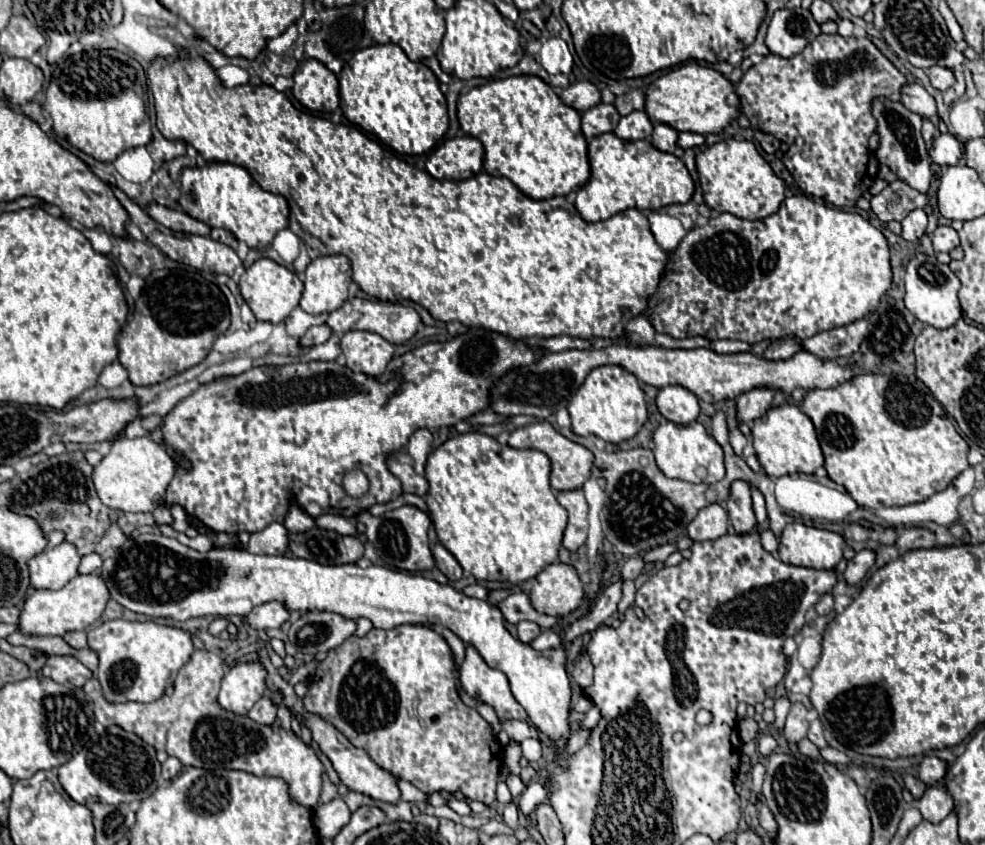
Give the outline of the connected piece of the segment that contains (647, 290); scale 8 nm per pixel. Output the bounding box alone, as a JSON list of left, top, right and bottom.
[147,57,669,341]

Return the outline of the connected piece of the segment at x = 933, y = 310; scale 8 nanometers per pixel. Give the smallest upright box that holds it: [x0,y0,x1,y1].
[905,253,963,329]

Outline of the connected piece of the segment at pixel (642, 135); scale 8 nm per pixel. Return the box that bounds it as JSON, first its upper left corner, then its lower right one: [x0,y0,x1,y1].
[613,111,653,141]

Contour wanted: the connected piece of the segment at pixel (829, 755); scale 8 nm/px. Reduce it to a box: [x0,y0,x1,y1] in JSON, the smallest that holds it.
[820,746,852,765]

